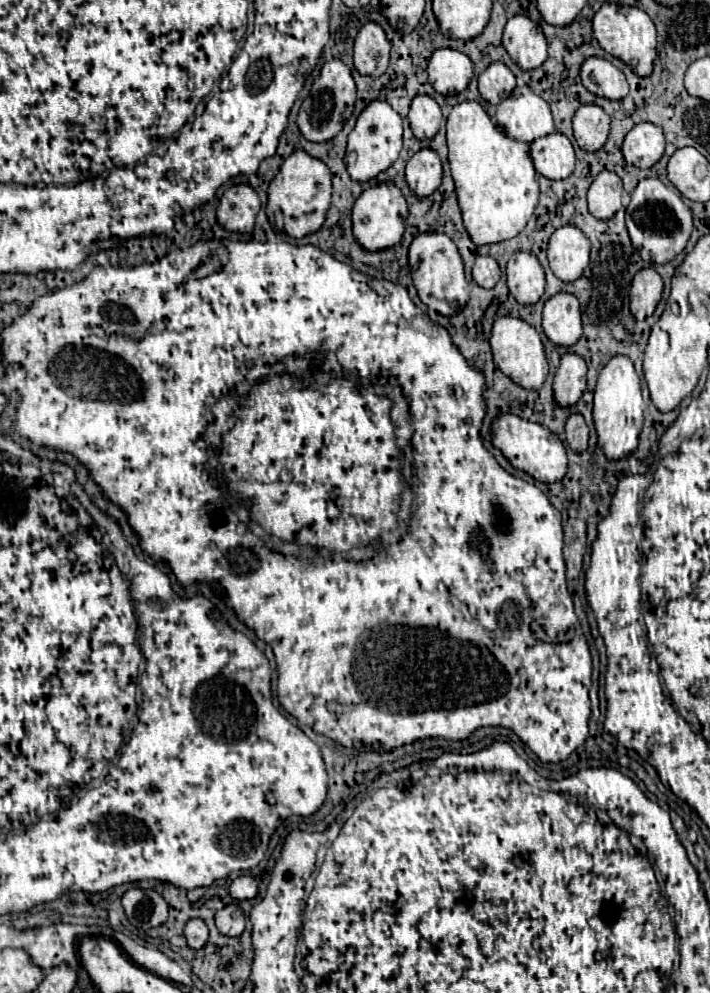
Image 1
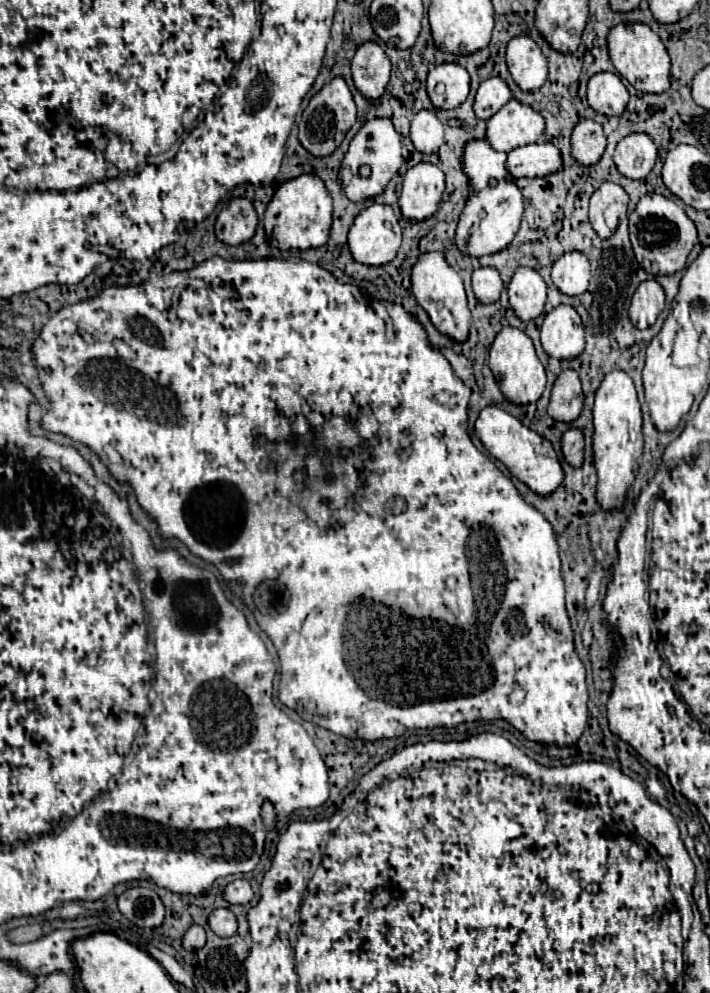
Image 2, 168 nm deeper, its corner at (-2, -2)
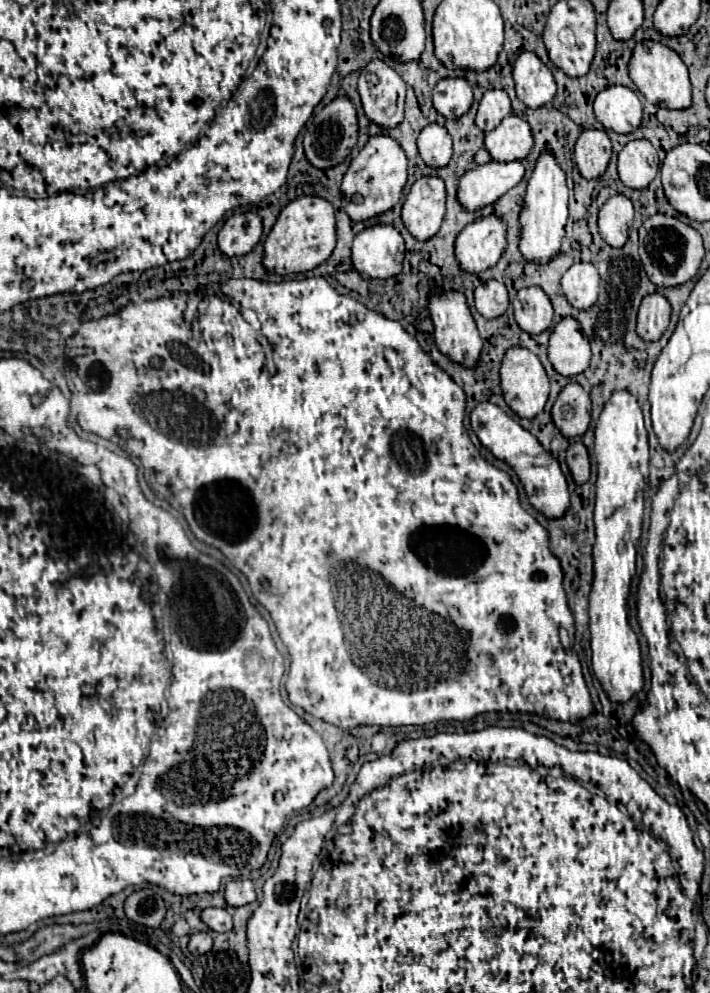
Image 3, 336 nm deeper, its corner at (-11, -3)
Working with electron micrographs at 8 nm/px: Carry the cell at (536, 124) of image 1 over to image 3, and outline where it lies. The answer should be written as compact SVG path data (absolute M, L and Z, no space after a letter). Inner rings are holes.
M510 114L500 122L500 126L486 134L484 148L494 162L524 160L532 148L532 130L522 118Z

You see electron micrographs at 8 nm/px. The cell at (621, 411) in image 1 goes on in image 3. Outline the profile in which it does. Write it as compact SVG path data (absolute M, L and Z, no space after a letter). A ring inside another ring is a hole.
M614 392L606 402L598 424L596 424L596 444L594 456L598 464L596 478L596 506L594 506L594 524L596 524L596 540L594 540L594 582L590 592L590 642L592 642L592 670L598 678L600 686L608 694L610 702L628 702L634 694L638 694L644 686L642 676L642 656L640 644L634 630L628 624L628 594L630 582L636 574L636 546L642 534L642 516L644 516L644 486L648 480L648 434L644 428L642 410L636 398L626 392Z

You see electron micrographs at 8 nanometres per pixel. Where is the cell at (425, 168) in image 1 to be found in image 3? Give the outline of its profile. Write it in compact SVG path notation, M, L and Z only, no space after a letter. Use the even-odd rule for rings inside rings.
M424 176L414 182L404 206L402 222L412 238L418 242L430 240L446 212L446 190L438 176Z

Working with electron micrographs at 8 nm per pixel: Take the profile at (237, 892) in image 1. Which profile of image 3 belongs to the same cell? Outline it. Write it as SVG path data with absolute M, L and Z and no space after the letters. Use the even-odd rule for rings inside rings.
M232 880L226 884L226 904L228 906L244 906L256 900L252 880Z

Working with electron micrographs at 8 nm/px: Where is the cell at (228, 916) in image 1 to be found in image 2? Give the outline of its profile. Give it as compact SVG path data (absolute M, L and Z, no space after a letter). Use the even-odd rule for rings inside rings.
M215 909L209 915L209 927L219 937L231 937L237 933L237 917L231 909Z

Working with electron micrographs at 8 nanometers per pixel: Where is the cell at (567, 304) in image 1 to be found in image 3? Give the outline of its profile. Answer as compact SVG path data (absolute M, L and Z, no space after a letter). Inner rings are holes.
M564 318L552 330L548 344L548 358L554 370L562 376L582 374L590 364L590 344L578 330L574 318Z

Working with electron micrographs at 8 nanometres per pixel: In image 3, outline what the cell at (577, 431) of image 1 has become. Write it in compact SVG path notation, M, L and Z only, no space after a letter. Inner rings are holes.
M572 440L570 448L566 452L566 464L570 468L570 474L576 484L586 484L590 478L590 460L588 450L580 440Z

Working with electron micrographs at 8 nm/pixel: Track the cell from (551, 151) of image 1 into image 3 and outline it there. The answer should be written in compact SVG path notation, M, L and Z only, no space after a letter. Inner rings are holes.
M488 162L482 166L474 166L464 172L458 180L458 202L466 210L480 210L484 206L494 204L504 192L520 182L524 176L522 162Z

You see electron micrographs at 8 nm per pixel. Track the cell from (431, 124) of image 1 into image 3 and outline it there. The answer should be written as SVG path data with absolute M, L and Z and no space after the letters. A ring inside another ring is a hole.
M428 124L418 136L418 150L426 166L444 168L452 158L452 138L444 126Z

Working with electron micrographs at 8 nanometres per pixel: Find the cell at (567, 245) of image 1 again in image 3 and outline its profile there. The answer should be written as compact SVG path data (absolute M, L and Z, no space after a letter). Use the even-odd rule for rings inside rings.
M578 262L570 266L568 272L562 276L564 296L578 310L588 310L596 304L598 284L600 284L598 270L588 262Z

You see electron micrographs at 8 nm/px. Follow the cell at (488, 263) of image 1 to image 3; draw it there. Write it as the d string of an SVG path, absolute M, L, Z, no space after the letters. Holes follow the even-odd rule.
M488 280L474 290L474 306L486 320L502 316L508 304L508 292L502 282Z

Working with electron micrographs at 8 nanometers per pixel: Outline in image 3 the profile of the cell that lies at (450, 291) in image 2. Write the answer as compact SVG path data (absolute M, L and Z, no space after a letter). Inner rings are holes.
M440 292L440 294L432 294L428 306L430 306L428 310L430 310L432 322L434 322L436 348L456 364L460 364L464 368L476 368L480 350L482 350L482 338L476 330L476 324L470 314L470 308L466 304L466 298L460 292Z

